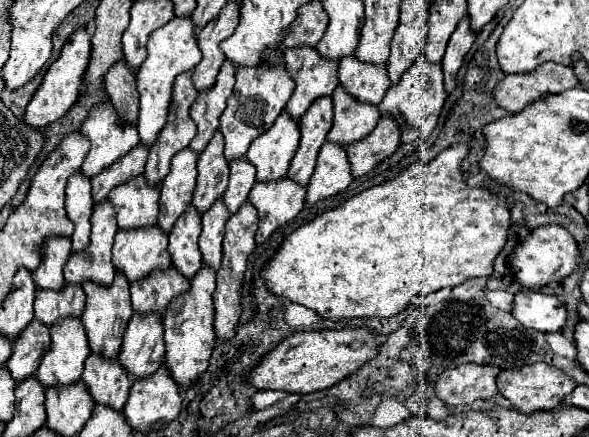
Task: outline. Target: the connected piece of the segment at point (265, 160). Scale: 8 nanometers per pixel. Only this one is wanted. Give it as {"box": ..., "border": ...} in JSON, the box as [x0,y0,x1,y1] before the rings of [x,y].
{"box":[245,110,299,182],"border":[[[283,110],[275,124],[251,142],[245,156],[257,168],[257,180],[269,182],[287,174],[287,168],[299,146],[299,136],[297,120]]]}

